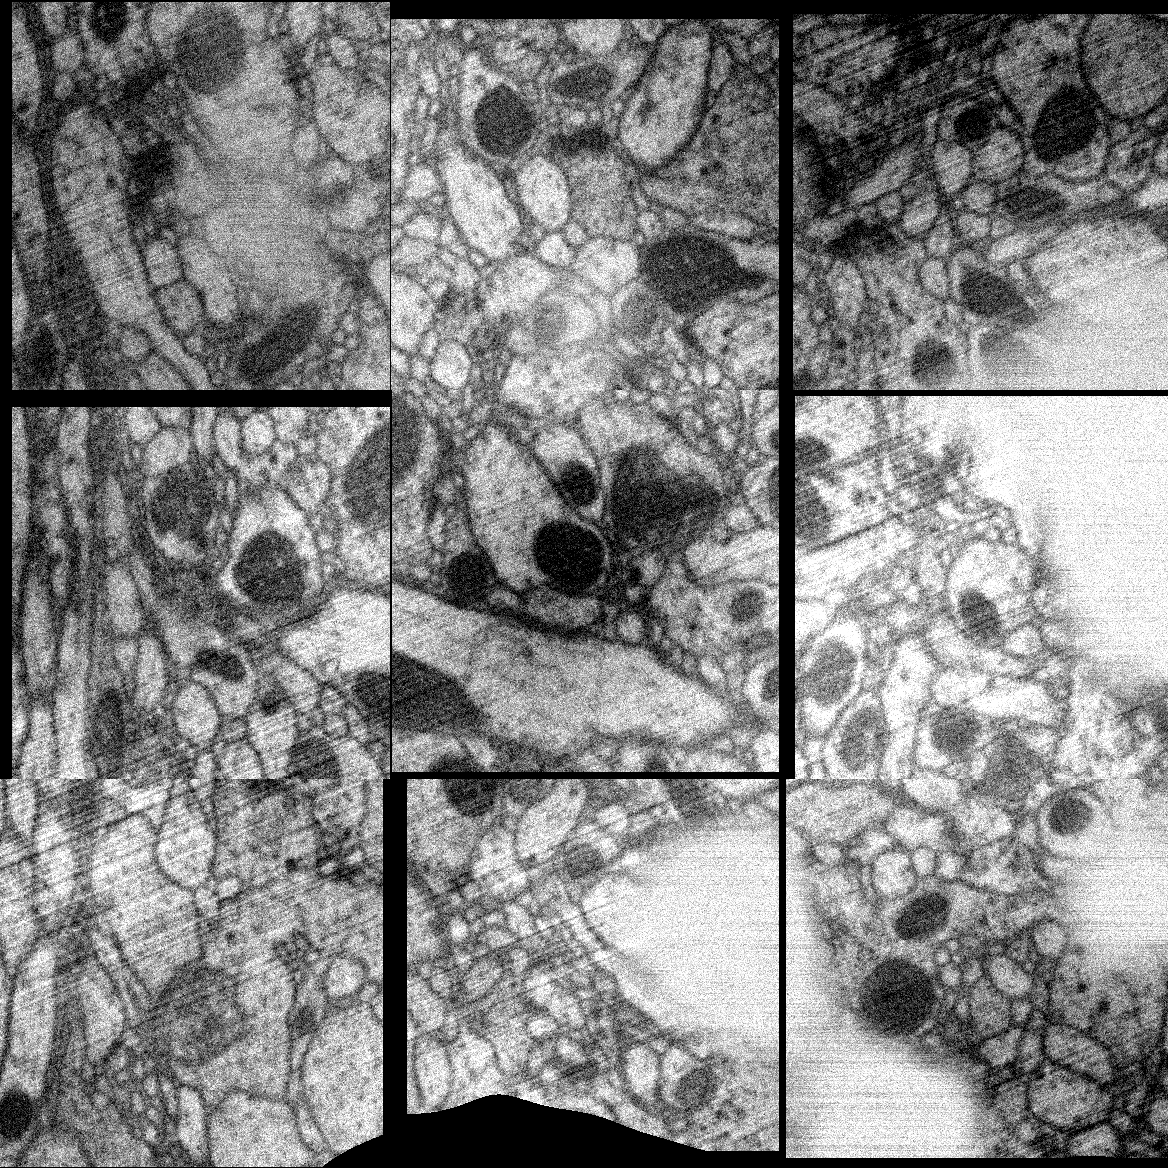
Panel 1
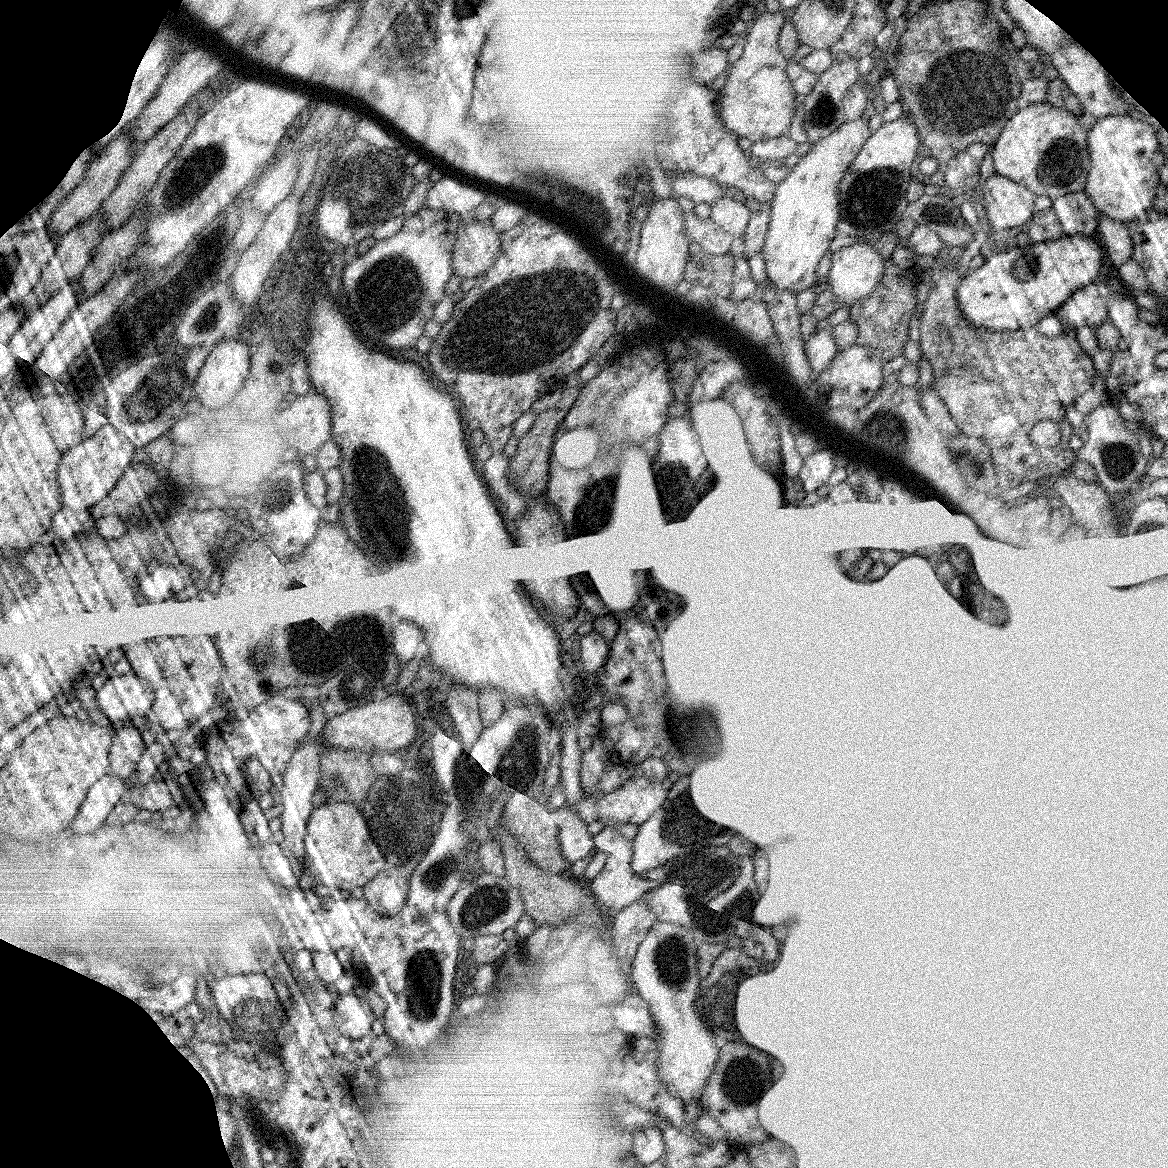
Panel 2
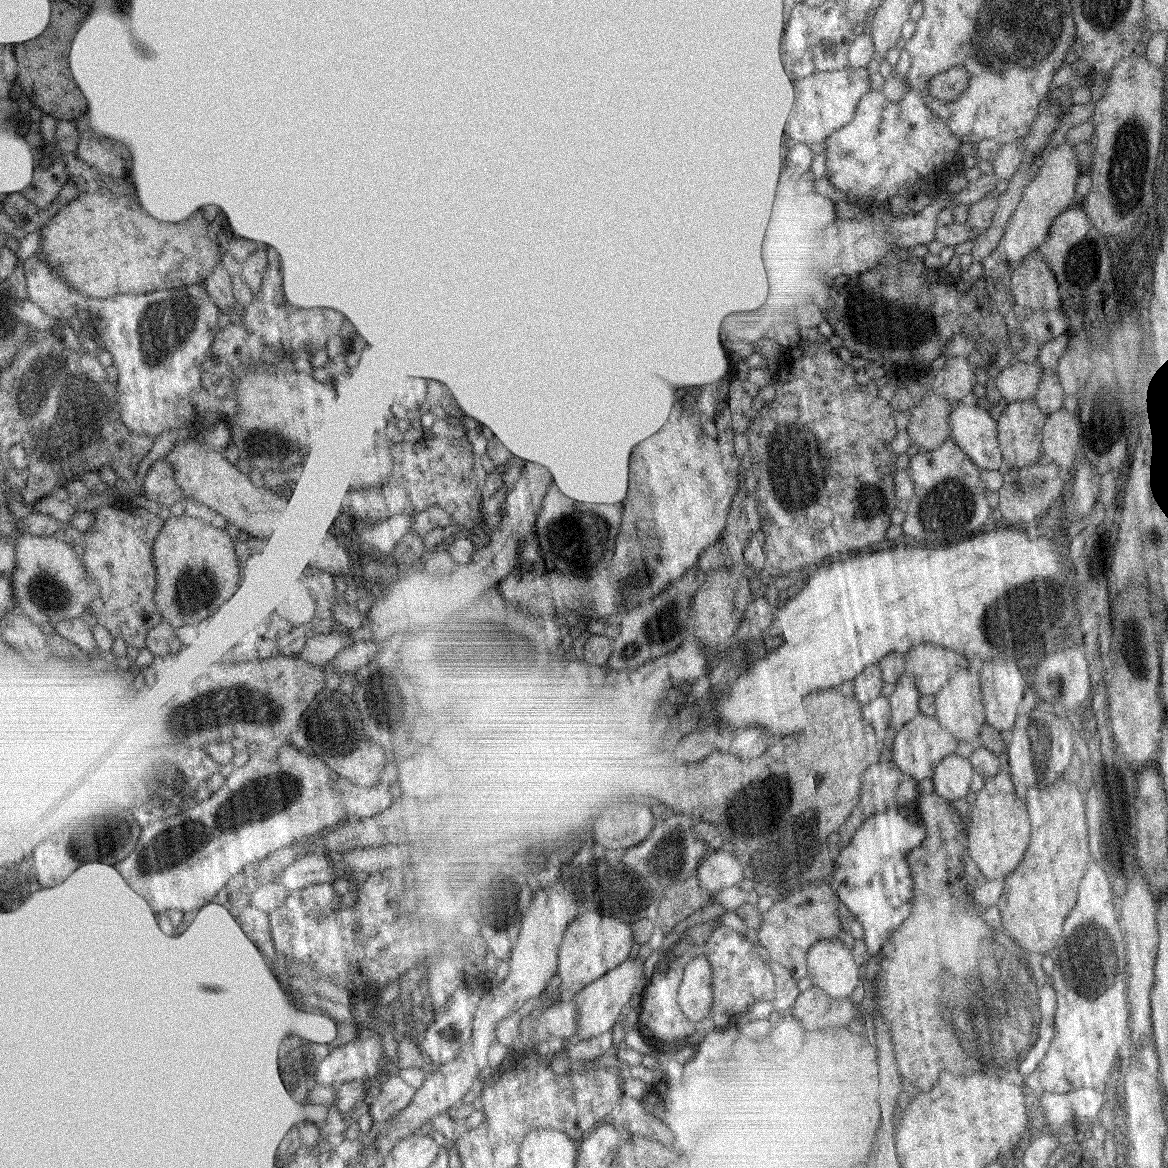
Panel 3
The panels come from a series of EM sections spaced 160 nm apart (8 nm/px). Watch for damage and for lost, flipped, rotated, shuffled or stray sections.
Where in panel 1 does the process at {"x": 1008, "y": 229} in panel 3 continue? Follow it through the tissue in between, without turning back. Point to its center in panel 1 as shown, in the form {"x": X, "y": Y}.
{"x": 206, "y": 271}

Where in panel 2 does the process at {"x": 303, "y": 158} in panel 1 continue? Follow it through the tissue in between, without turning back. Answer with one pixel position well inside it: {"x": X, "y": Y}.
{"x": 706, "y": 66}

